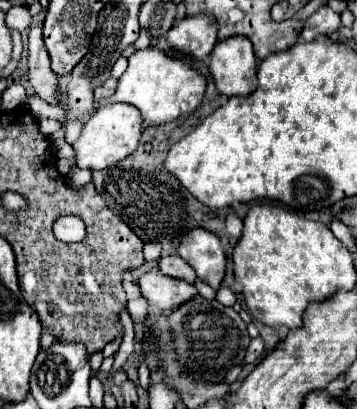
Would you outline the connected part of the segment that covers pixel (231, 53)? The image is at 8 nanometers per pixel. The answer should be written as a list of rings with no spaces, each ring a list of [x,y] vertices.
[[[245,36],[221,40],[211,52],[209,70],[217,90],[225,96],[249,96],[257,88],[257,58]]]

